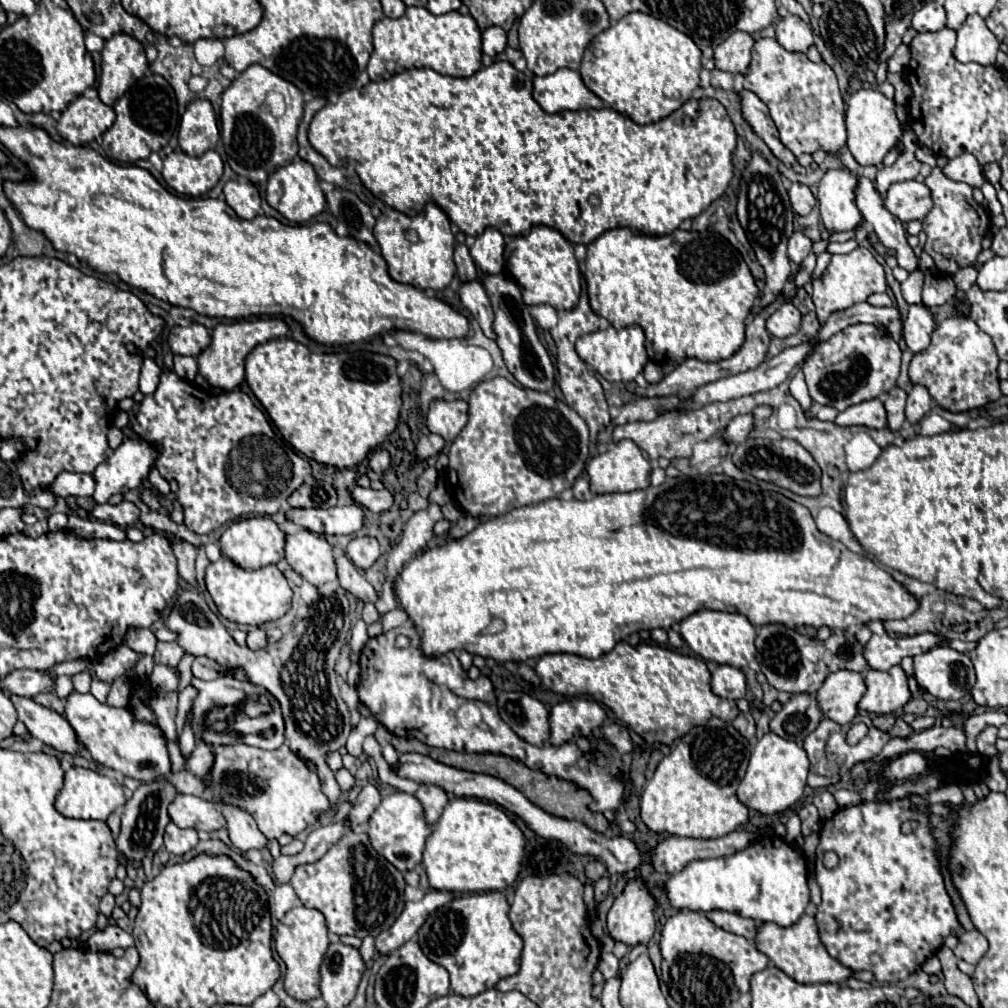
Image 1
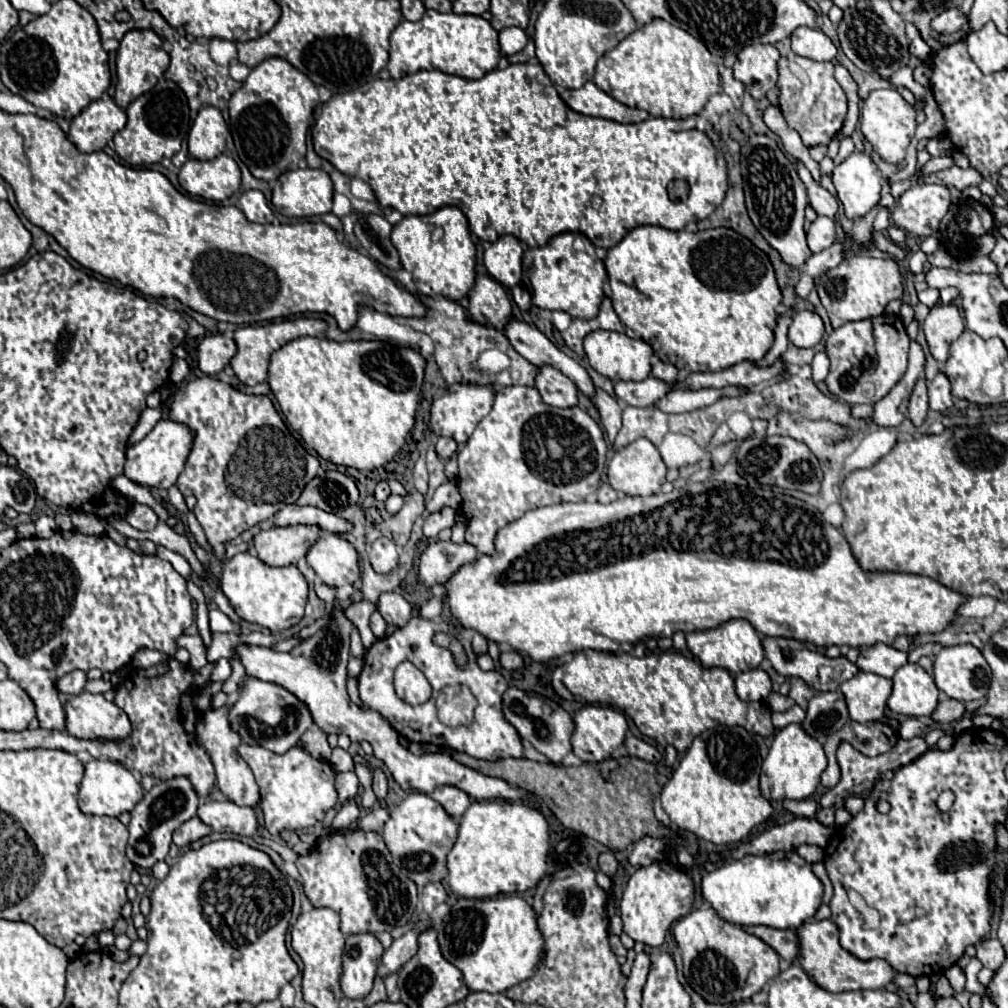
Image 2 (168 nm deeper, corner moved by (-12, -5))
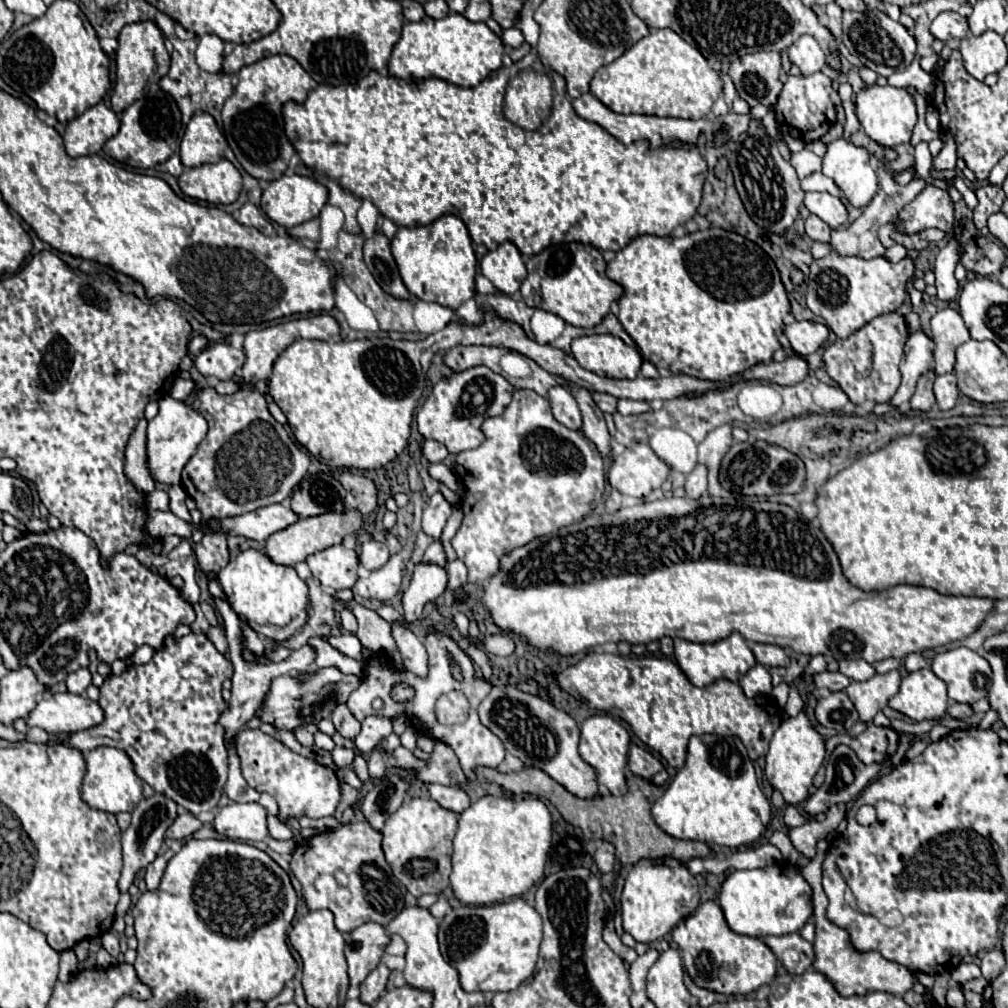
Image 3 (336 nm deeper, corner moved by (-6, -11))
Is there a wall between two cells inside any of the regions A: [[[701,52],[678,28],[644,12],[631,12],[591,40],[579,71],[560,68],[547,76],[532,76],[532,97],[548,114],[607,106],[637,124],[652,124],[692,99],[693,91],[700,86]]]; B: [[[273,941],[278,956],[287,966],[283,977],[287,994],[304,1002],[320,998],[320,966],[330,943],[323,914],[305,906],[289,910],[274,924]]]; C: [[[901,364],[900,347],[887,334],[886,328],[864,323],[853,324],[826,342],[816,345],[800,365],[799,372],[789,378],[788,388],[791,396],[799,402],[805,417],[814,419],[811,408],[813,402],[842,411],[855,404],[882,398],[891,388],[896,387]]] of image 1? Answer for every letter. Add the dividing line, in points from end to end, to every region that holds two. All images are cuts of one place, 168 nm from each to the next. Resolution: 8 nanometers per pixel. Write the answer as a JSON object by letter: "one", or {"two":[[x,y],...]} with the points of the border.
{"A":{"two":[[579,71],[584,84],[605,105]]},"B":"one","C":{"two":[[799,372],[803,375],[808,395],[813,401]]}}

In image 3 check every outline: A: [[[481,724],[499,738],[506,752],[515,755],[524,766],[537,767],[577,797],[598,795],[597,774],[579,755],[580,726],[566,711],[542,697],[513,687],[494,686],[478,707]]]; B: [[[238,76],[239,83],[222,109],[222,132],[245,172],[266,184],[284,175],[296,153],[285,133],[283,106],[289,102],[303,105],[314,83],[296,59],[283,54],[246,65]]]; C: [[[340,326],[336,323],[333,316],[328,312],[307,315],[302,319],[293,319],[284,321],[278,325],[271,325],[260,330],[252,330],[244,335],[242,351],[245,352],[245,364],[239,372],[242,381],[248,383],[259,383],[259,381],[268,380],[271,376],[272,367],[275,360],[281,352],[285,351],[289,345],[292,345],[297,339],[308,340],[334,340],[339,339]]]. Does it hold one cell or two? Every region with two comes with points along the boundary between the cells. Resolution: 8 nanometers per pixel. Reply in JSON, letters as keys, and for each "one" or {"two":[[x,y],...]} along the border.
{"A":"one","B":"one","C":"one"}

